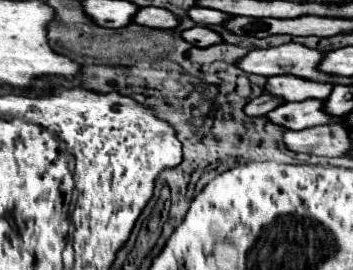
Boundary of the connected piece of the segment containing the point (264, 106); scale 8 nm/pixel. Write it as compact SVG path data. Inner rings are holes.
M263 93L263 95L259 95L259 97L255 97L255 99L251 99L249 103L247 103L247 107L245 107L245 113L247 115L267 115L269 111L273 111L273 109L277 109L279 105L283 105L285 101L283 99L279 99L277 95L269 95L269 93Z

